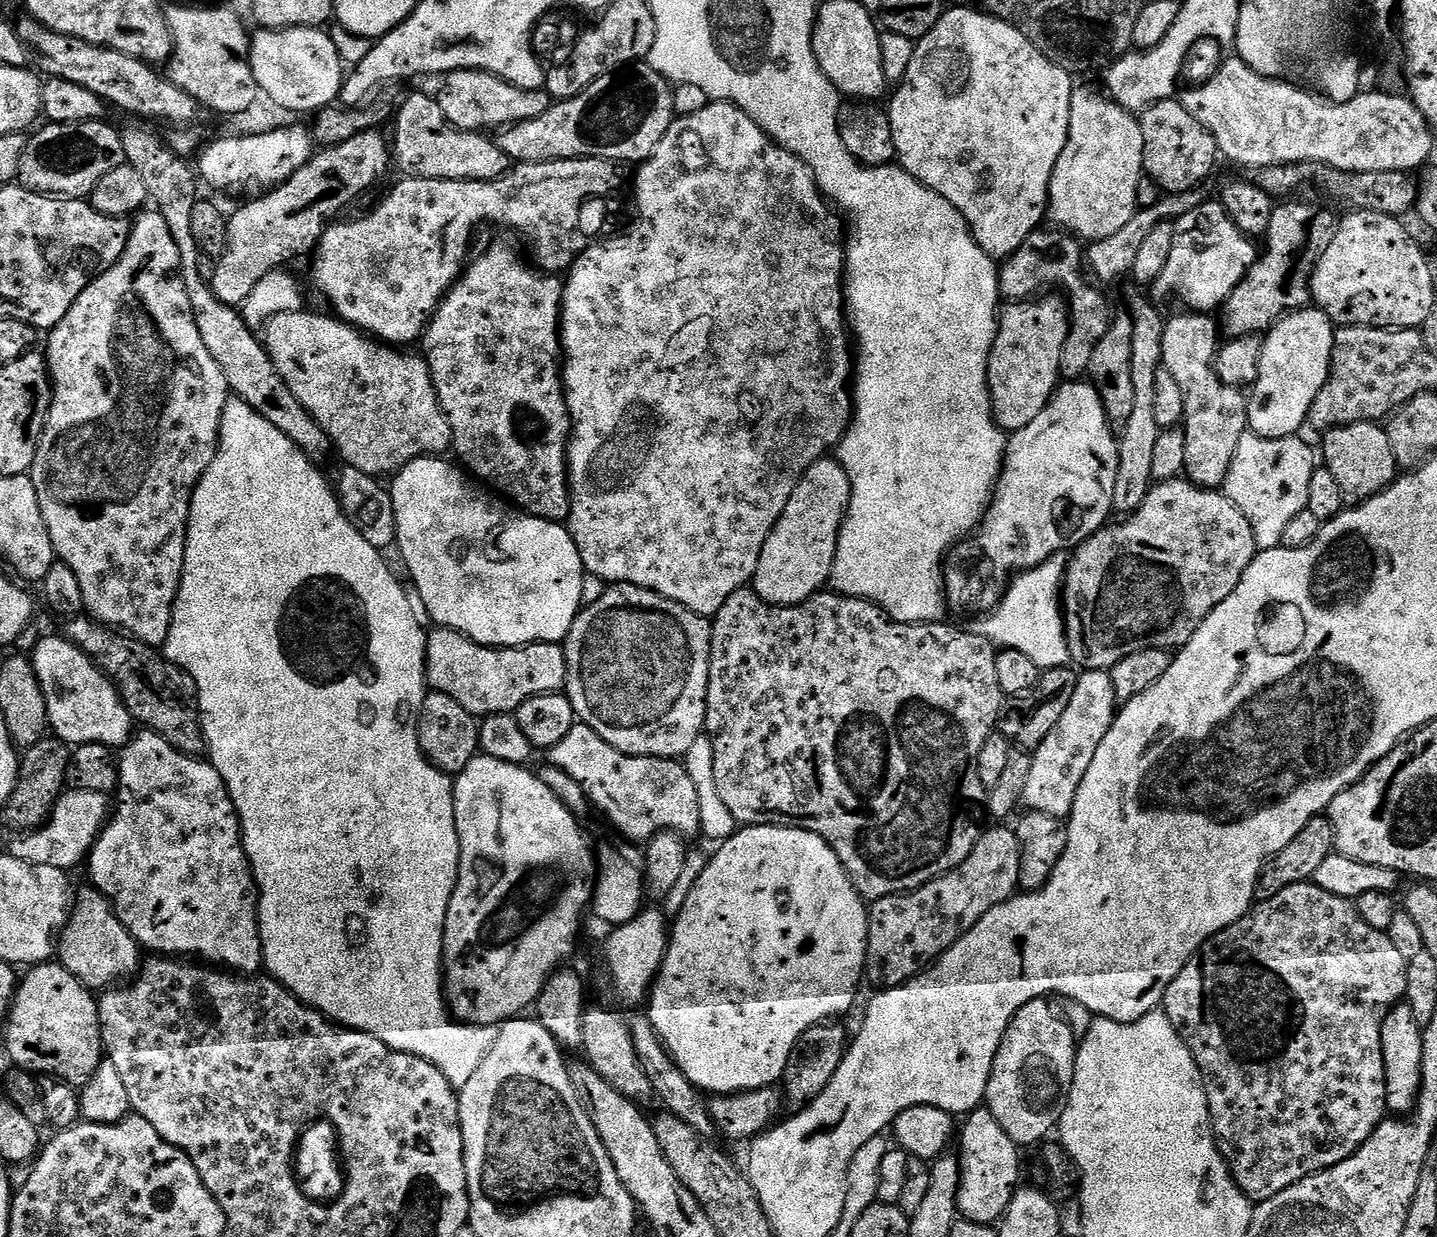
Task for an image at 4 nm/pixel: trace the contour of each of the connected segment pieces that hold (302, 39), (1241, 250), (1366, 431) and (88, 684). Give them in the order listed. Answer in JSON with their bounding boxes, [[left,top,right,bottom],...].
[[248,28,346,114],[1154,202,1258,314],[1322,422,1398,506],[30,634,134,750]]

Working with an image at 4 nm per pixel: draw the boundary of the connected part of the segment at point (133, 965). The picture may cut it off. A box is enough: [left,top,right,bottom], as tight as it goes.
[58,886,141,990]

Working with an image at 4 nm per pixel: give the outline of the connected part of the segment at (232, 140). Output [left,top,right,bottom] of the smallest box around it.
[196,125,314,196]

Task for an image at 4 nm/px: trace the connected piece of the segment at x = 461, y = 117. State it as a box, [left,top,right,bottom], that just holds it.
[438,68,554,132]

